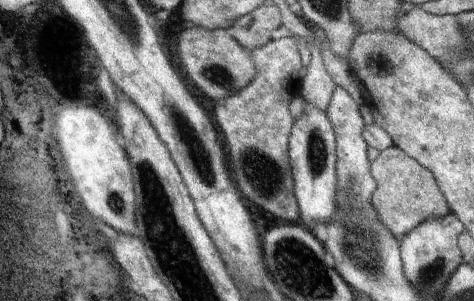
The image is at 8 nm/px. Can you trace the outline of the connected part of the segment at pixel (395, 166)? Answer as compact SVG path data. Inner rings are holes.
M393 144L390 148L379 151L379 155L371 161L370 168L371 175L377 182L371 203L377 215L386 224L386 228L394 236L406 234L423 220L450 213L447 200L439 189L432 171L424 168L396 145Z

